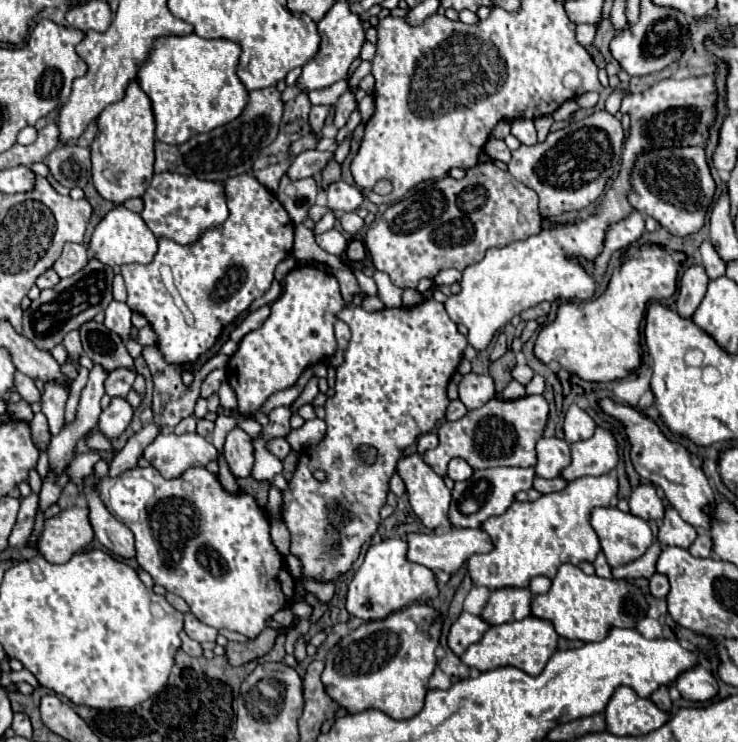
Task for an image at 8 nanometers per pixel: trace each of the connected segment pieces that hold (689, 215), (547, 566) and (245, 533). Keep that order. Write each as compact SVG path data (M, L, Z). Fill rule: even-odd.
M703 147L651 149L637 157L631 171L631 191L627 195L633 209L647 213L671 235L687 237L697 233L713 201L715 181L709 173Z
M607 473L607 475L599 475L599 477L579 477L571 483L567 483L567 487L563 491L541 495L537 501L531 501L531 503L515 501L503 515L489 517L489 521L485 521L481 525L481 529L485 529L485 533L489 533L489 537L493 541L493 551L475 553L467 561L467 573L473 581L473 587L487 587L489 591L503 589L503 587L529 587L533 577L543 575L547 579L553 579L557 573L557 567L561 563L573 563L573 565L581 565L583 561L593 563L597 553L601 553L601 545L599 545L597 533L589 525L589 515L591 515L593 507L611 505L611 499L615 495L617 495L615 475Z
M135 467L119 477L103 477L99 491L105 507L135 535L135 559L169 593L183 597L191 613L205 625L229 629L245 635L249 641L267 627L271 617L289 607L295 599L295 581L289 575L283 555L271 541L269 519L253 495L237 489L227 491L219 477L207 467L187 469L177 479L165 479L157 469Z

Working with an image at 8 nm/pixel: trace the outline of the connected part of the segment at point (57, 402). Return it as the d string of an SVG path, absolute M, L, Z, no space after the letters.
M47 383L41 403L43 403L43 413L49 419L49 431L51 435L57 435L63 429L63 413L65 413L65 401L67 401L67 389L63 383Z

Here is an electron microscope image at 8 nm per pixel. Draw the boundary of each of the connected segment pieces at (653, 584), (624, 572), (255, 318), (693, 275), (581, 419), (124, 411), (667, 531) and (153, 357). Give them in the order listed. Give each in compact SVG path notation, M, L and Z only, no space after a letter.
M655 573L651 579L649 579L649 591L655 599L665 599L667 593L669 593L669 581L665 575L661 573Z
M655 541L647 553L643 557L639 557L637 561L631 561L627 565L621 565L617 569L613 569L613 577L615 579L625 579L625 581L631 581L631 579L639 579L639 577L645 577L649 579L653 573L655 573L655 561L661 553L661 543Z
M261 307L261 309L257 309L257 311L253 311L253 313L249 313L245 319L243 319L243 323L231 333L231 341L235 341L235 343L239 343L249 331L253 331L253 329L257 329L267 317L269 317L269 307Z
M691 265L683 277L681 277L681 285L679 285L679 295L677 295L677 313L681 317L691 317L697 309L697 305L701 303L701 297L705 297L705 289L707 289L707 271L703 265Z
M571 405L565 415L563 433L565 433L567 443L589 439L595 433L595 421L589 417L589 413L579 409L577 405Z
M113 397L111 405L107 409L103 409L101 417L99 417L99 427L103 431L103 435L107 439L115 439L119 437L125 427L129 425L133 415L133 407L129 405L129 401L125 397Z
M667 507L663 519L661 519L661 527L659 527L659 541L663 545L675 545L675 547L683 547L687 549L697 537L697 531L693 525L689 525L687 521L681 519L681 515L673 509Z
M145 347L143 353L141 353L151 369L151 375L153 375L153 385L155 385L155 391L153 391L153 423L159 427L159 429L165 429L165 427L175 427L181 419L193 415L193 409L195 409L195 403L199 399L199 387L207 373L217 369L217 367L227 367L227 361L229 357L219 353L215 357L211 357L199 371L195 371L195 379L193 383L187 387L183 381L181 381L181 367L179 365L169 365L169 361L165 361L165 357L161 357L161 351L157 347Z

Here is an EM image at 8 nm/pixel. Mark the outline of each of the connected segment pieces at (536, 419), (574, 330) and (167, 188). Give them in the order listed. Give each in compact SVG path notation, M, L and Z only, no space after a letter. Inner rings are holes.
M527 395L513 401L491 399L483 407L467 411L459 421L445 421L439 429L439 445L427 451L423 457L441 477L447 475L451 459L461 457L473 469L489 467L535 467L535 443L541 439L549 415L549 405L541 395Z
M631 245L623 255L621 267L613 271L605 293L591 301L565 301L559 305L557 319L541 329L535 341L535 357L549 365L557 361L565 371L585 381L615 381L627 377L641 365L639 325L647 301L671 297L677 285L677 263L660 245Z
M159 173L153 175L149 189L143 195L143 211L141 217L145 225L153 231L157 239L169 237L179 245L191 245L205 233L205 229L217 229L225 217L229 217L229 209L225 205L225 187L221 181L201 181L193 175L181 173Z

